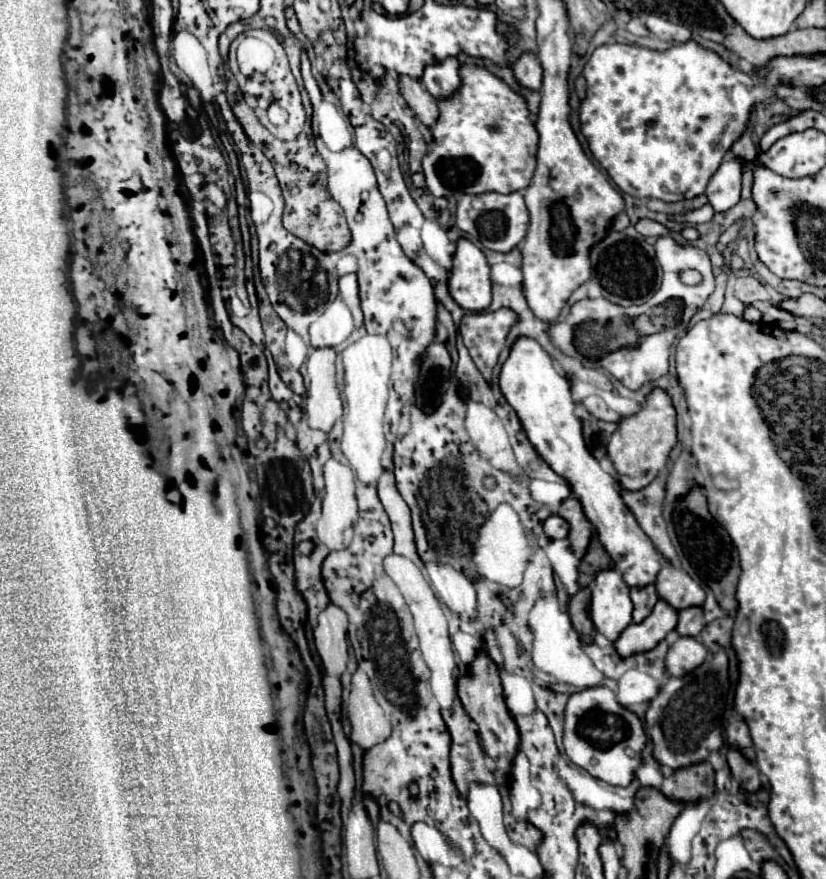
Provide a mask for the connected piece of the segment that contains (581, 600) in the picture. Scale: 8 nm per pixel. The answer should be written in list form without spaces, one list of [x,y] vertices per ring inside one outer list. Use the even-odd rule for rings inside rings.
[[[585,587],[585,589],[579,589],[579,593],[573,595],[571,601],[569,601],[571,623],[575,625],[575,631],[579,633],[579,639],[585,645],[591,645],[593,637],[597,633],[595,625],[589,617],[589,599],[591,599],[591,591],[589,591],[589,587]]]

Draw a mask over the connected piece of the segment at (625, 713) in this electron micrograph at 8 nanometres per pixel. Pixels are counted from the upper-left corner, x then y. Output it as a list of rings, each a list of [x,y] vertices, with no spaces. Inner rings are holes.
[[[589,687],[569,697],[565,707],[565,753],[577,767],[585,769],[593,777],[609,785],[629,785],[641,761],[639,753],[645,741],[647,737],[639,717],[619,705],[613,691],[609,691],[607,687]],[[627,747],[635,751],[635,757],[629,757],[625,753]]]

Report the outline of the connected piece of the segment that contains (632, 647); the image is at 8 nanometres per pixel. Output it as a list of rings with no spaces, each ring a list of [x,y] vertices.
[[[657,601],[653,613],[645,617],[639,625],[631,623],[615,641],[615,649],[619,657],[631,657],[631,653],[647,653],[661,639],[667,637],[677,625],[677,611],[669,607],[665,601]]]

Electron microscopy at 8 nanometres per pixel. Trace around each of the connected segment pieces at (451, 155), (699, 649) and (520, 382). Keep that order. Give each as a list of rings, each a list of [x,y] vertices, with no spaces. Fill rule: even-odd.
[[[461,65],[461,79],[463,85],[455,93],[453,99],[439,101],[439,119],[431,127],[433,133],[433,145],[431,153],[425,155],[423,159],[423,171],[427,177],[427,187],[429,191],[439,197],[439,195],[451,195],[453,193],[487,193],[487,191],[497,191],[497,193],[515,193],[523,191],[536,169],[536,154],[538,149],[538,133],[533,123],[533,117],[523,101],[515,91],[511,91],[501,79],[491,75],[487,69],[477,67],[477,65]],[[435,177],[441,181],[445,191],[435,193]]]
[[[679,637],[667,653],[665,667],[669,675],[685,677],[687,673],[691,673],[691,669],[697,669],[705,661],[705,657],[707,647],[703,643],[699,643],[693,637]]]
[[[531,337],[515,339],[511,353],[501,367],[499,387],[503,397],[507,397],[507,403],[515,409],[527,439],[539,457],[571,485],[573,497],[583,505],[585,517],[597,529],[599,541],[611,555],[617,571],[621,571],[623,581],[629,587],[645,587],[653,583],[661,569],[661,555],[655,551],[651,539],[643,533],[633,513],[625,505],[617,489],[617,481],[601,469],[585,447],[581,419],[575,415],[571,383],[555,369],[551,355]]]

